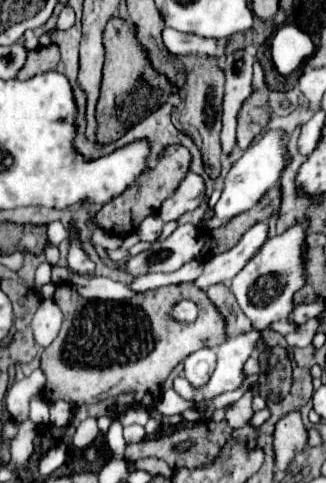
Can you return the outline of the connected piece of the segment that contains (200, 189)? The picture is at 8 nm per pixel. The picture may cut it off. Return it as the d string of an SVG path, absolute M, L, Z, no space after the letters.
M188 172L188 176L178 184L176 192L168 200L164 200L164 204L160 206L158 216L164 222L176 220L184 212L198 208L198 204L202 200L204 200L204 180L198 174Z

